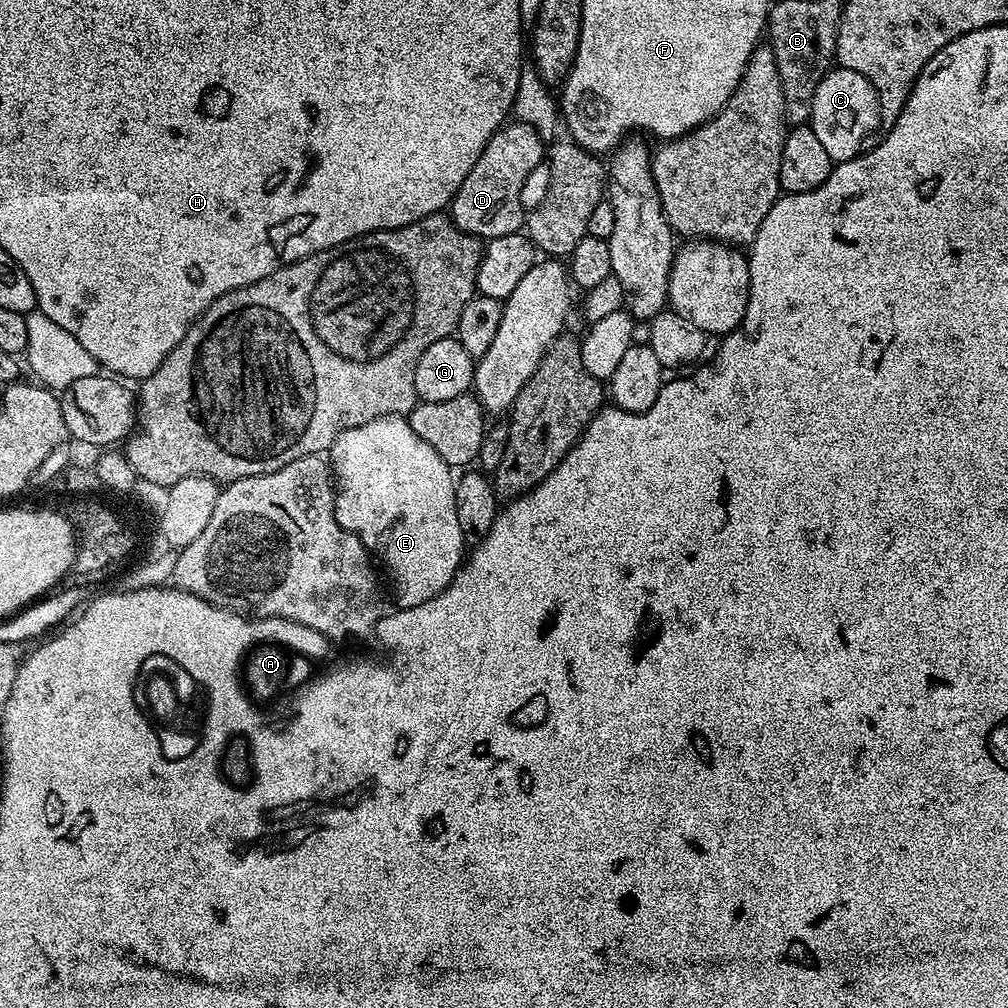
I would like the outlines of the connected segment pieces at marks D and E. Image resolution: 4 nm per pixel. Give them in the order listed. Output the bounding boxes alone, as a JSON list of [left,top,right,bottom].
[[450,123,546,242],[330,416,466,608]]

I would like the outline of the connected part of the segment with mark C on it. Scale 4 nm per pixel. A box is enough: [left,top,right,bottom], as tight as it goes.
[809,66,882,164]

